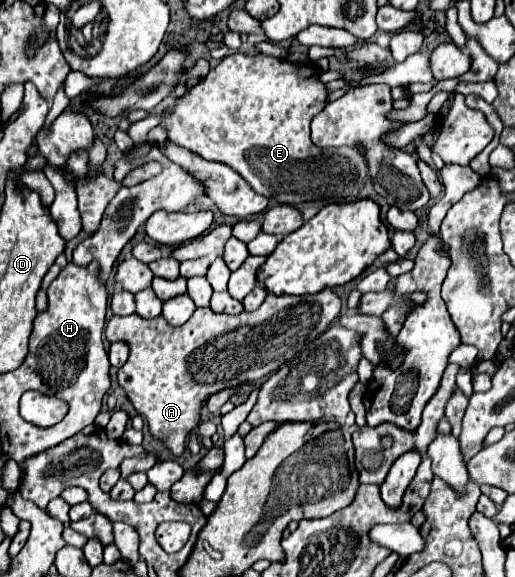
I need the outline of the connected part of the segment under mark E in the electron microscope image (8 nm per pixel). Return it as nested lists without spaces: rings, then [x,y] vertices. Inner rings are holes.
[[[227,55],[209,75],[191,87],[183,97],[167,97],[151,111],[129,111],[127,119],[131,123],[141,121],[149,115],[163,117],[161,127],[167,129],[169,141],[199,153],[209,161],[221,161],[235,169],[255,193],[269,199],[279,199],[285,205],[297,205],[303,201],[327,199],[329,203],[353,201],[359,197],[361,181],[367,175],[367,165],[359,147],[341,147],[341,149],[321,149],[309,139],[311,119],[325,107],[327,91],[325,85],[317,81],[317,69],[313,65],[295,67],[293,63],[269,55]]]

